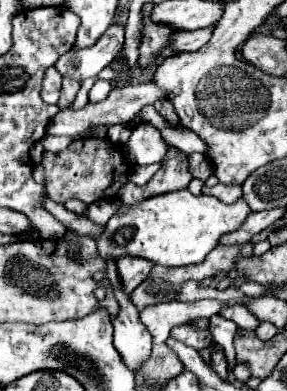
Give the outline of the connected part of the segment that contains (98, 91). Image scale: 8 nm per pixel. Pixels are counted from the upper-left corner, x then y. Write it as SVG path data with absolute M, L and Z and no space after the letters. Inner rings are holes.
M96 81L96 85L94 85L92 91L90 91L90 103L100 103L100 101L104 101L104 99L108 97L110 89L112 89L112 85L110 85L108 81Z

